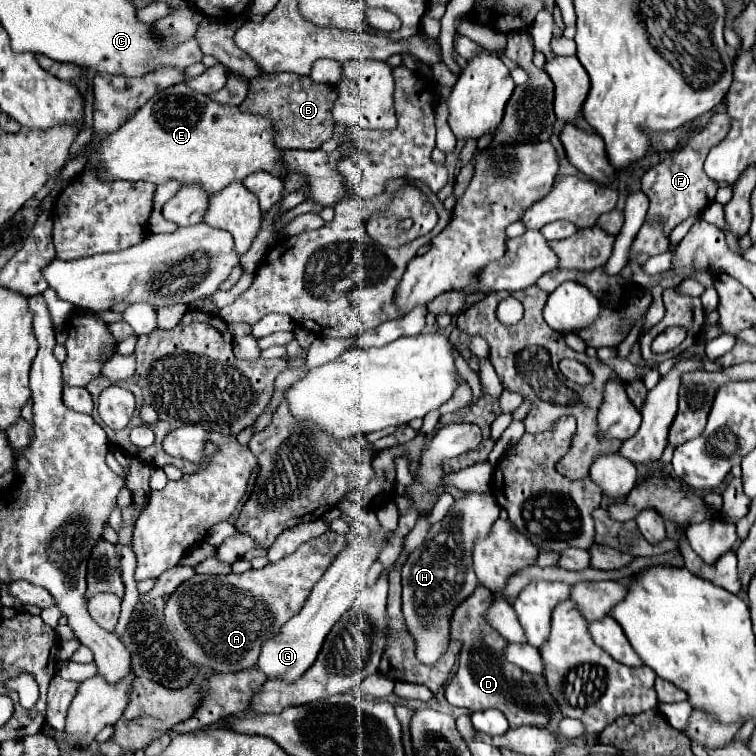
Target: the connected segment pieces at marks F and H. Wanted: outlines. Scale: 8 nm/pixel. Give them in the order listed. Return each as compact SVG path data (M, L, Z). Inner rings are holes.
M724 109L716 111L710 117L710 123L692 133L692 137L672 155L668 155L664 161L648 169L642 177L642 191L650 199L650 209L646 213L646 221L658 221L662 225L664 235L670 235L670 231L686 221L690 215L704 211L716 195L716 183L704 173L704 159L710 153L712 147L724 141L730 129L730 117Z
M468 493L456 501L450 519L436 523L422 547L410 553L402 569L402 613L406 627L416 643L416 659L424 665L434 665L448 649L450 621L454 609L466 601L478 587L478 579L472 569L474 543L486 537L498 519L500 505L490 493Z

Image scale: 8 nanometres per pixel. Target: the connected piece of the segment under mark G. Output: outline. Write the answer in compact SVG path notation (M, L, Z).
M372 535L372 541L362 541L358 537L350 541L350 545L336 557L336 561L324 573L324 577L314 585L312 595L308 597L304 609L292 621L288 621L272 639L268 639L268 643L262 645L260 659L258 659L260 671L264 671L270 679L294 681L316 661L318 651L326 635L330 633L332 625L344 615L344 611L352 605L352 599L356 597L356 593L366 583L368 567L374 563L374 559L380 553L380 547L376 545L376 541L382 541L382 539Z

